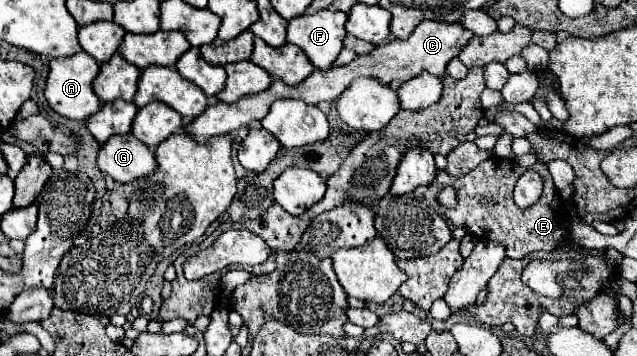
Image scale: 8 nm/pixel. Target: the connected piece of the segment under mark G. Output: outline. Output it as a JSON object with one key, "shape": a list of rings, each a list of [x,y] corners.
{"shape":[[[132,133],[110,137],[98,151],[98,167],[118,183],[132,183],[158,171],[156,155]]]}

